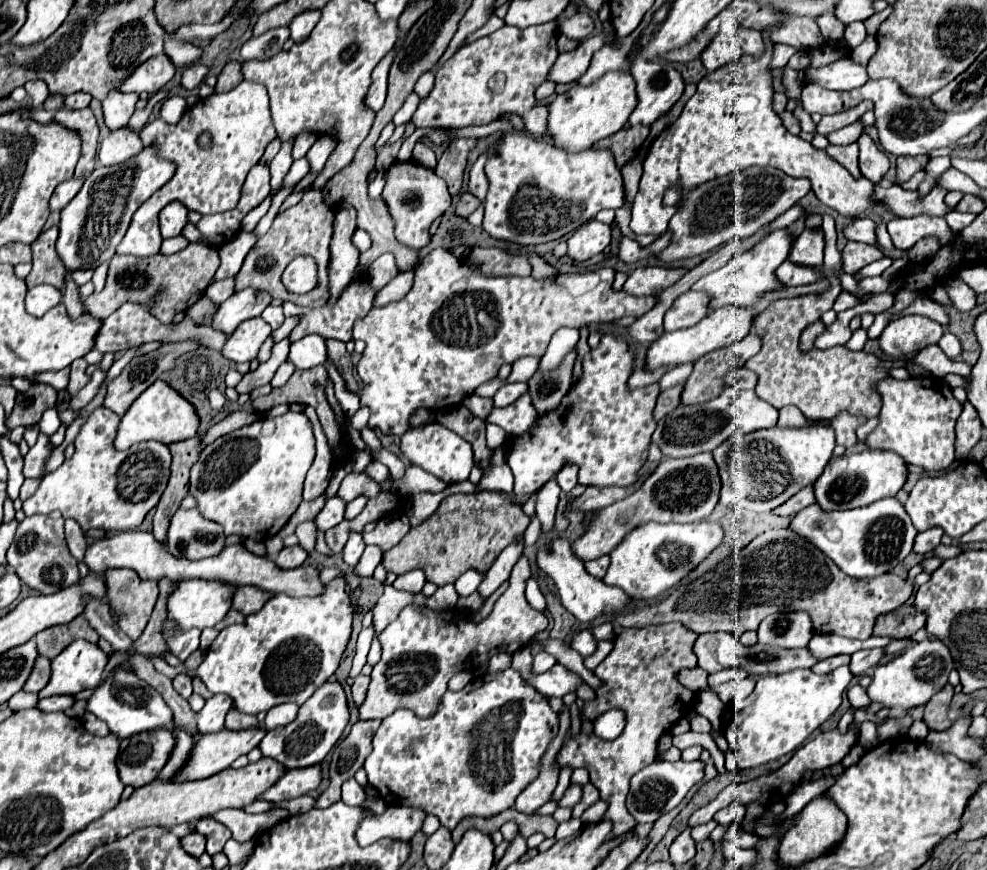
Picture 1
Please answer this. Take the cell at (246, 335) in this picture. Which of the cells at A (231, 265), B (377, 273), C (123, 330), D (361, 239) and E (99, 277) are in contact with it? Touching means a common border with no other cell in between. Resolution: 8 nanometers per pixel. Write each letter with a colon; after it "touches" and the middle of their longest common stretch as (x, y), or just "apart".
A: apart
B: apart
C: touches (225, 343)
D: apart
E: apart

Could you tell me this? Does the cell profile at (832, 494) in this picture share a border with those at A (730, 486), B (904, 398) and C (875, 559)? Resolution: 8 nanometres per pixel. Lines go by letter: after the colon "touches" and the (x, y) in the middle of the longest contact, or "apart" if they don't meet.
A: touches (823, 470)
B: touches (891, 451)
C: touches (852, 508)

